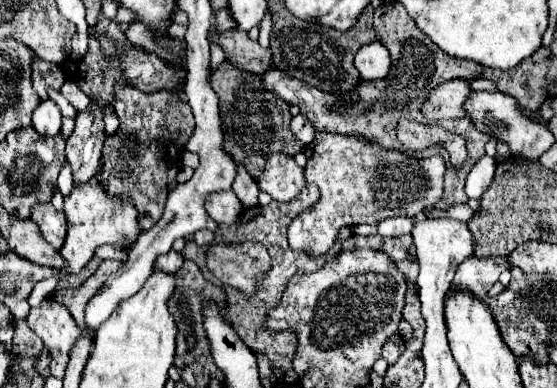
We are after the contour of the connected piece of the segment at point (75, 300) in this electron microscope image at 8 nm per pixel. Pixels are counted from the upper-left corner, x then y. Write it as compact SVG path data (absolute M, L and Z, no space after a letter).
M104 260L98 266L98 270L80 288L76 288L76 290L72 290L72 288L60 288L54 294L54 300L60 302L60 304L64 304L70 310L72 318L78 322L78 326L84 328L84 306L86 306L86 302L92 298L92 294L96 294L96 290L106 282L106 278L112 272L116 272L120 266L122 266L120 260Z

